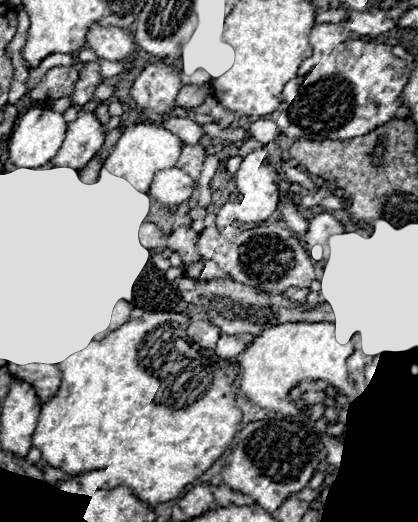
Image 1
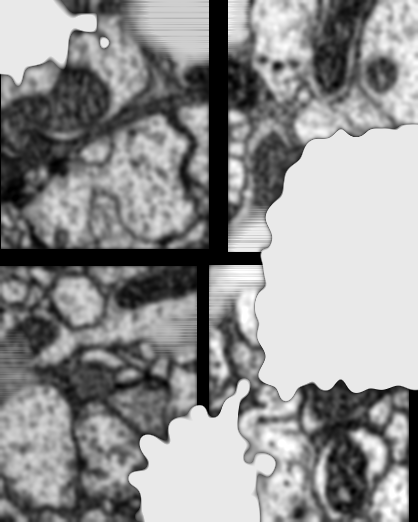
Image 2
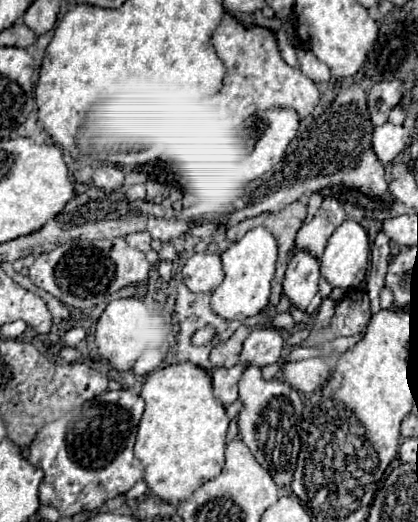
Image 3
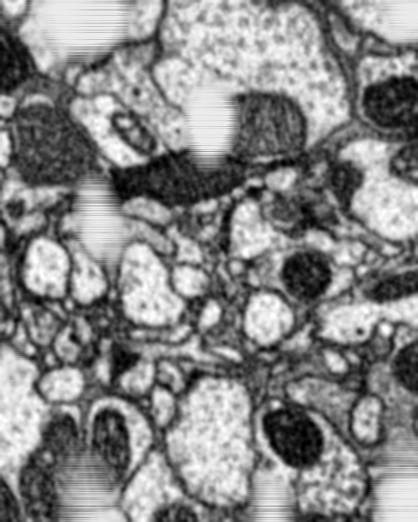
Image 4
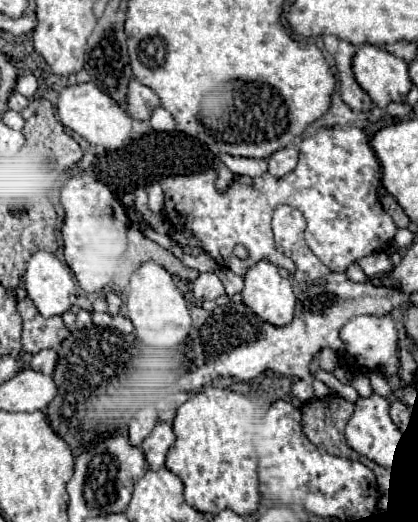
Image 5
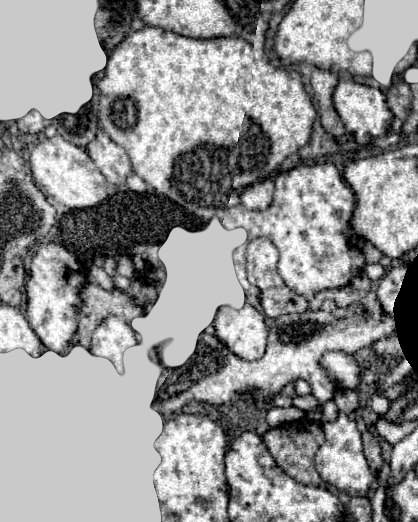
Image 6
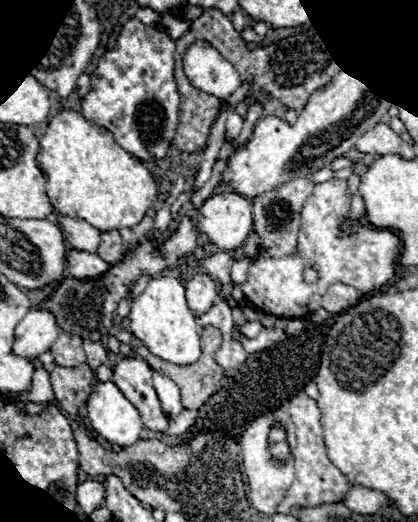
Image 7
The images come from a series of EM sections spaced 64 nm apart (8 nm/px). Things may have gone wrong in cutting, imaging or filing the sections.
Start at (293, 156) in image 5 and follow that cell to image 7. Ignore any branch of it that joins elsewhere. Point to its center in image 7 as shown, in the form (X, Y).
(339, 296)

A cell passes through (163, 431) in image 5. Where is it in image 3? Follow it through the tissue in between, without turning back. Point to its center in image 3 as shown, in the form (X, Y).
(225, 380)

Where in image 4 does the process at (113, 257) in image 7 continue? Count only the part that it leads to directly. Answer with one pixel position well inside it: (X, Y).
(170, 374)

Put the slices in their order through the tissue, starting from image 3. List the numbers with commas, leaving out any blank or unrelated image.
3, 1, 4, 7, 2, 6, 5

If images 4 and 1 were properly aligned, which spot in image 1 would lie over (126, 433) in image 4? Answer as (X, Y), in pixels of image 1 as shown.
(180, 20)

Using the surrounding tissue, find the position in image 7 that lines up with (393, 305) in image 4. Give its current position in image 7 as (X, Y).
(314, 128)

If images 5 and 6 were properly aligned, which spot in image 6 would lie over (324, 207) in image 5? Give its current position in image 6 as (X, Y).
(299, 237)

